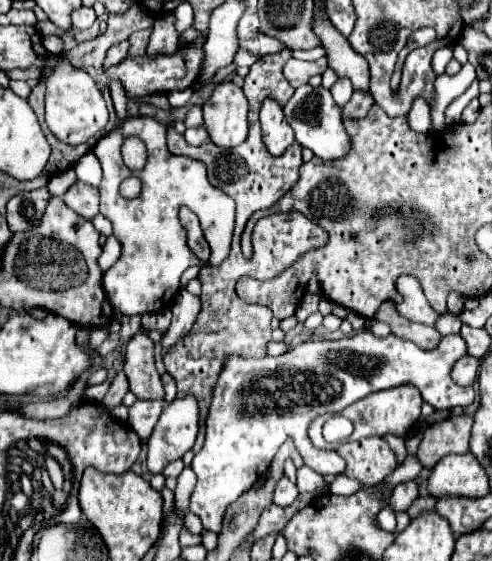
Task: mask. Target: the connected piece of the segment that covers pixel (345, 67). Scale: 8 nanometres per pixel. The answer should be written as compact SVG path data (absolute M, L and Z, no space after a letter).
M314 16L314 32L320 36L322 46L328 52L328 66L338 74L352 80L356 90L368 92L368 64L364 56L358 56L348 44L348 40L328 22Z

